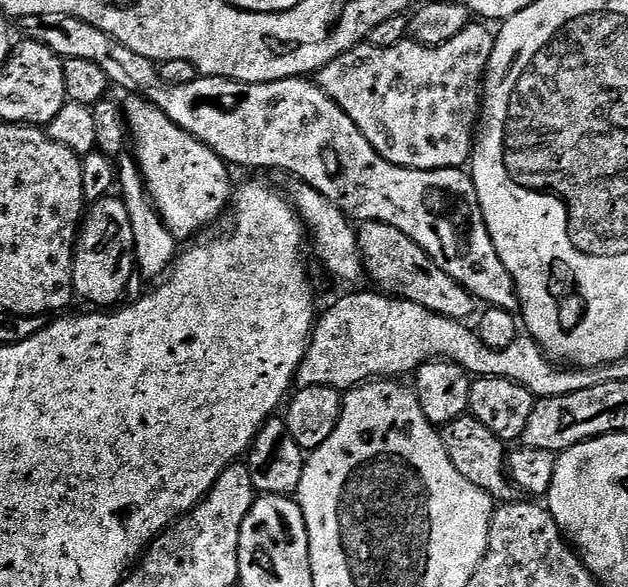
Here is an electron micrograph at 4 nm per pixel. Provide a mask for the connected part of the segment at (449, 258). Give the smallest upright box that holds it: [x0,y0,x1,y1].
[16,16,519,312]

